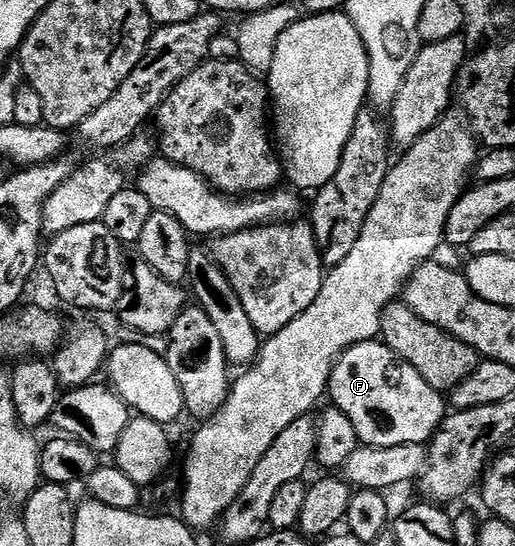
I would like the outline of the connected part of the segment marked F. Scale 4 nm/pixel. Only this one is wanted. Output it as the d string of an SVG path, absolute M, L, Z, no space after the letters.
M379 339L350 346L336 359L336 365L328 379L327 395L330 400L332 396L331 403L335 408L342 410L342 414L350 418L350 423L364 446L389 448L407 444L427 445L433 434L440 429L446 415L446 400L441 392L434 390L434 386L430 386L430 382L426 382L426 378L422 378L422 374L418 374L414 366L399 360Z

